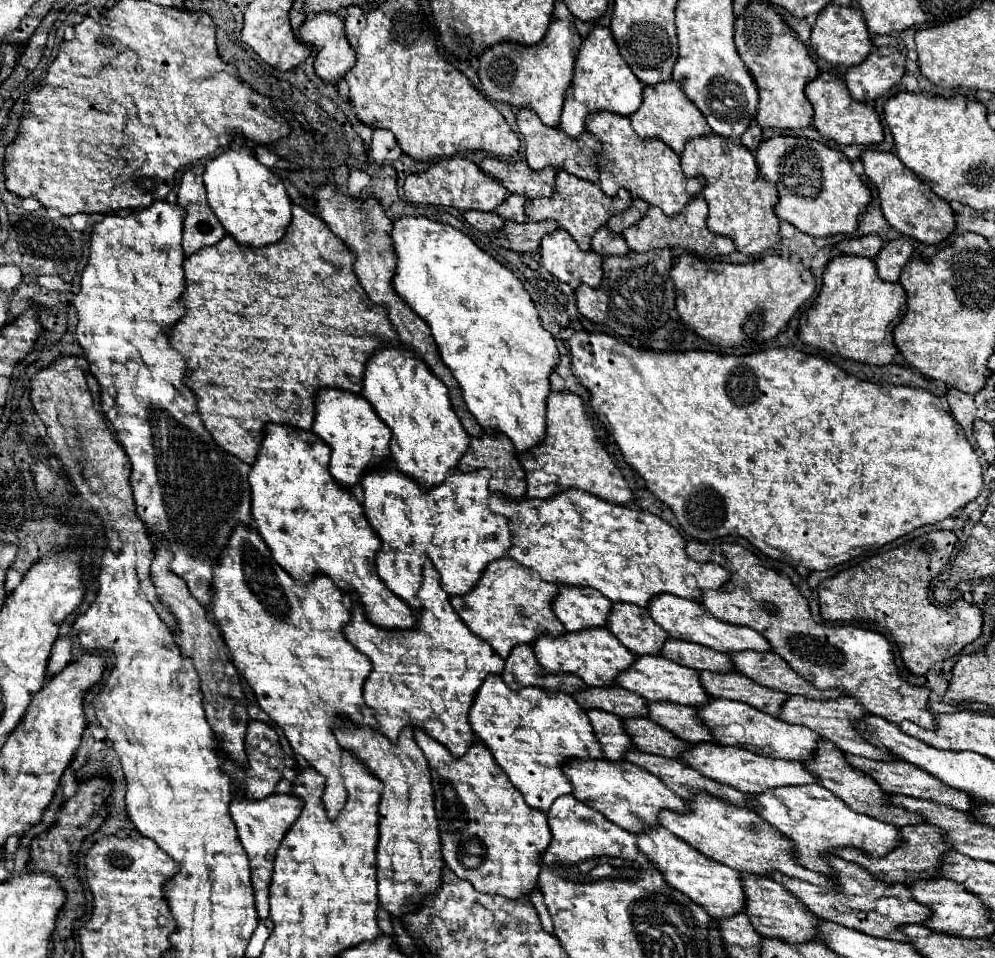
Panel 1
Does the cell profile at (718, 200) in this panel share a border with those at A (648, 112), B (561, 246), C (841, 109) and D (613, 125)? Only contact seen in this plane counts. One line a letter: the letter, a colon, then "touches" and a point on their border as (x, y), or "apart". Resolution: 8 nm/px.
A: touches (692, 138)
B: apart
C: apart
D: touches (683, 171)

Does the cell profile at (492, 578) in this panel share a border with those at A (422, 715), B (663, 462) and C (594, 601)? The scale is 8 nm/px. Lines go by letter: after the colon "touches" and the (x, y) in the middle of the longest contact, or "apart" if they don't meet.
A: touches (474, 632)
B: apart
C: touches (555, 613)

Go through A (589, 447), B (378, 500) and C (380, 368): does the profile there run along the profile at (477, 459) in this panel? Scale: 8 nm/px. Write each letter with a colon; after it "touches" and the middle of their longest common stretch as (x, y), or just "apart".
A: touches (524, 476)
B: touches (475, 470)
C: touches (465, 452)

